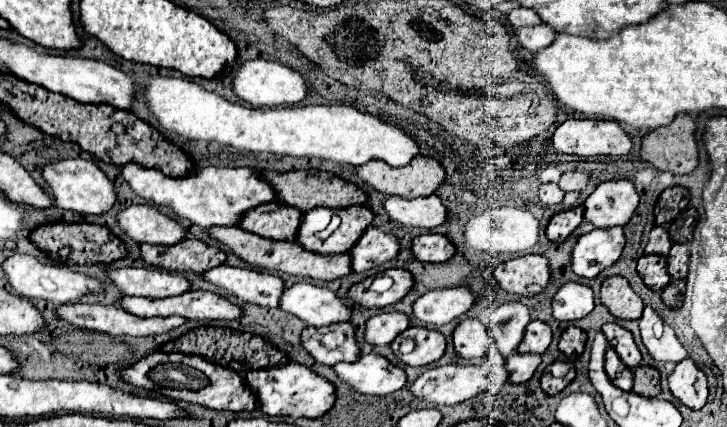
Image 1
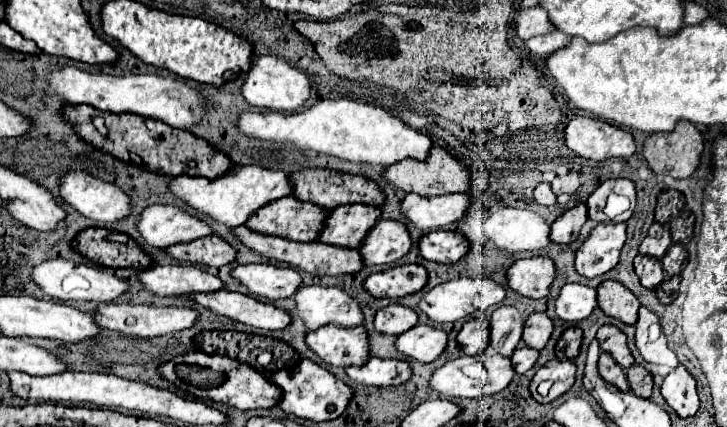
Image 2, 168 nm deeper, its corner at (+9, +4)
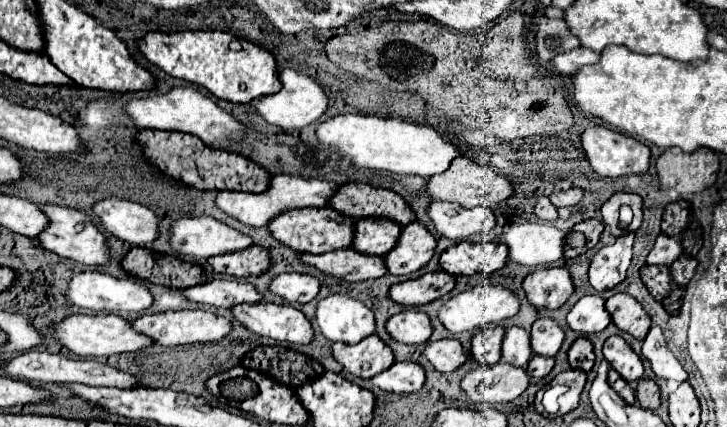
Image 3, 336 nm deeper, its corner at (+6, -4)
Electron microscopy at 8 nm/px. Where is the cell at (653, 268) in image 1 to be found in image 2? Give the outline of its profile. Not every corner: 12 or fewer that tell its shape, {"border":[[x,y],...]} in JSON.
{"border":[[635,257],[635,273],[647,289],[665,279],[661,261]]}

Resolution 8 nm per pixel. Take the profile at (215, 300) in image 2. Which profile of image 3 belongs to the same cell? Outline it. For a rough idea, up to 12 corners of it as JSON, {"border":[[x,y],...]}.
{"border":[[236,305],[234,317],[274,341],[310,343],[314,329],[292,305]]}

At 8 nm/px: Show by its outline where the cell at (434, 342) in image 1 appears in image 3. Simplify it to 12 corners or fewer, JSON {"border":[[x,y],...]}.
{"border":[[456,339],[428,343],[424,355],[438,371],[452,373],[468,361]]}

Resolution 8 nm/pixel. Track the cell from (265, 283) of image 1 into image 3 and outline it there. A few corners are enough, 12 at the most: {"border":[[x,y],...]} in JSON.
{"border":[[284,273],[270,291],[288,303],[312,301],[320,283],[312,275]]}

